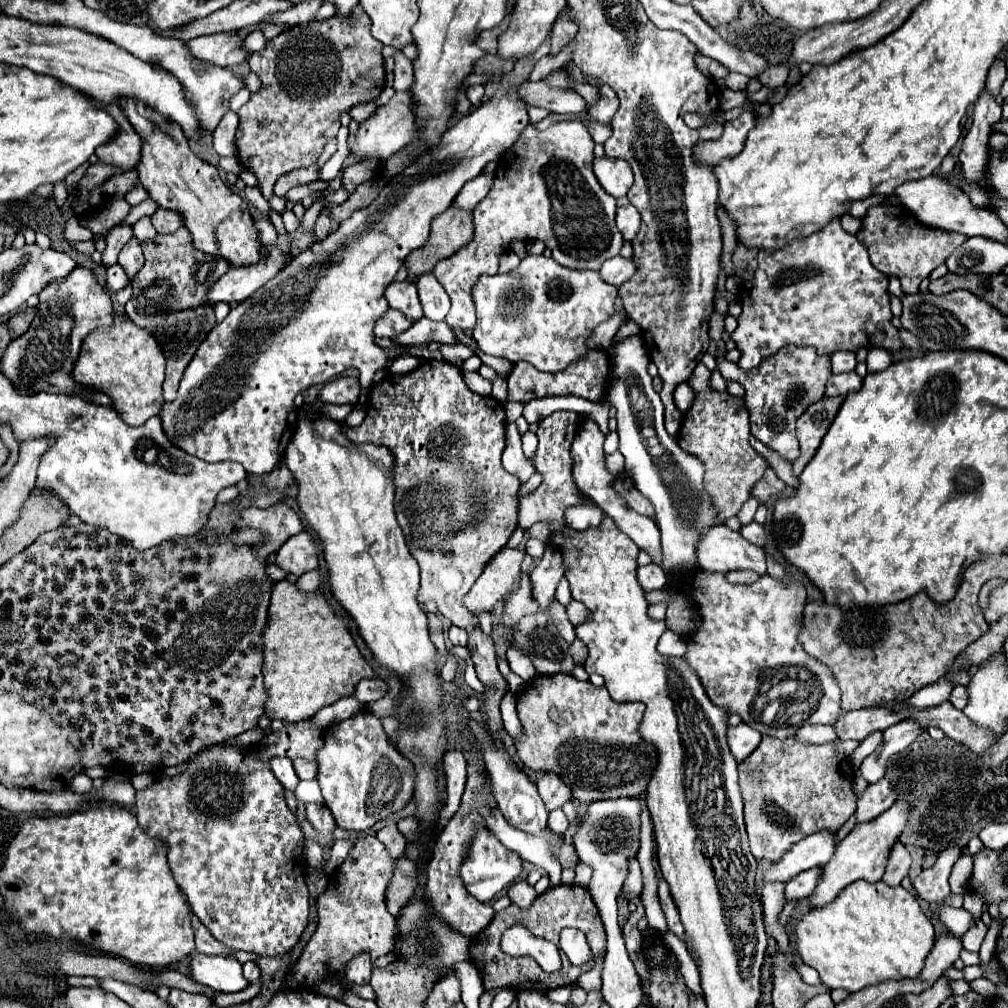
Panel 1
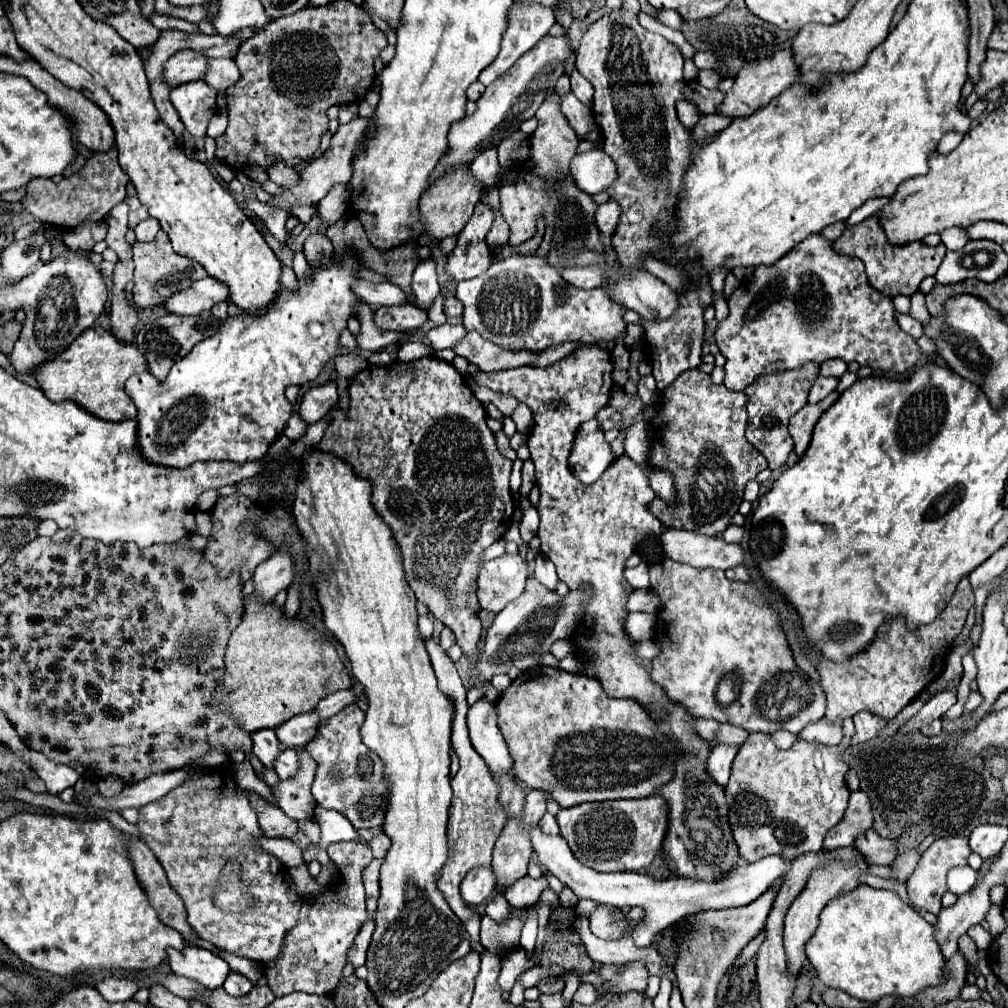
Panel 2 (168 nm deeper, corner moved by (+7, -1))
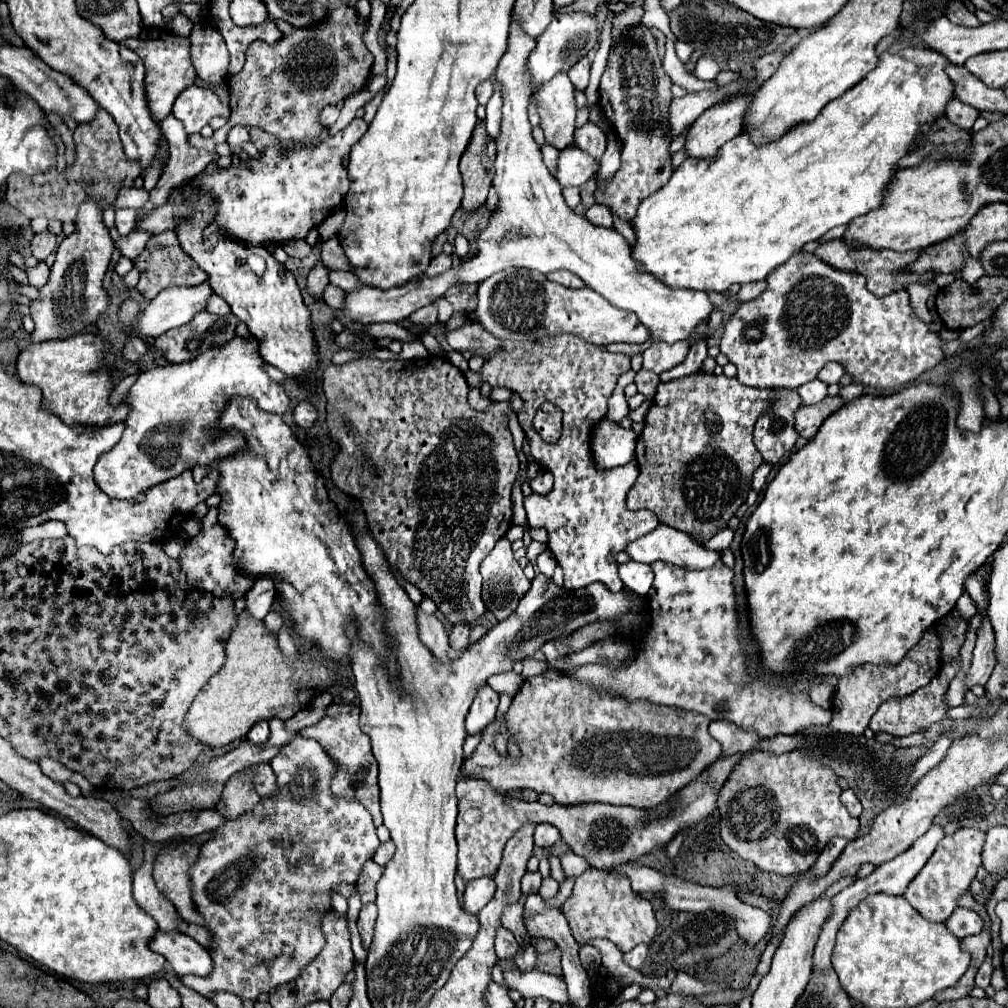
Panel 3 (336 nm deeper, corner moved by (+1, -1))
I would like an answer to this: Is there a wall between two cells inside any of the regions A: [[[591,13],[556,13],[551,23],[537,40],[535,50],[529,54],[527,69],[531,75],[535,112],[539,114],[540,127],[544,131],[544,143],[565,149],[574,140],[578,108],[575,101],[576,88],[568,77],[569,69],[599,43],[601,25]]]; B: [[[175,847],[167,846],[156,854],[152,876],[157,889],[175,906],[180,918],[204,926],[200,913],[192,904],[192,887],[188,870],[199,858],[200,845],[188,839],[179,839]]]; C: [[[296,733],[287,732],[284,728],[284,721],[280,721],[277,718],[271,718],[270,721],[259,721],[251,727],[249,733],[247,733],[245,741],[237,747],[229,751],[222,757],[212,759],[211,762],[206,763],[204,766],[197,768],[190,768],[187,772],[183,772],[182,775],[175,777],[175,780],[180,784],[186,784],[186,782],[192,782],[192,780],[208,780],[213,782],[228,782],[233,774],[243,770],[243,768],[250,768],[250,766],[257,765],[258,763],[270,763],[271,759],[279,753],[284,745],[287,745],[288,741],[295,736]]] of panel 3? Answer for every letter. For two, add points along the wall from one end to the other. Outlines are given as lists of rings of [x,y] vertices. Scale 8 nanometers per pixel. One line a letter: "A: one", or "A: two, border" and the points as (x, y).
A: two, border (567, 72), (557, 72), (548, 80), (543, 81), (533, 91)
B: one
C: two, border (268, 721), (269, 735), (264, 742), (253, 743), (245, 739)

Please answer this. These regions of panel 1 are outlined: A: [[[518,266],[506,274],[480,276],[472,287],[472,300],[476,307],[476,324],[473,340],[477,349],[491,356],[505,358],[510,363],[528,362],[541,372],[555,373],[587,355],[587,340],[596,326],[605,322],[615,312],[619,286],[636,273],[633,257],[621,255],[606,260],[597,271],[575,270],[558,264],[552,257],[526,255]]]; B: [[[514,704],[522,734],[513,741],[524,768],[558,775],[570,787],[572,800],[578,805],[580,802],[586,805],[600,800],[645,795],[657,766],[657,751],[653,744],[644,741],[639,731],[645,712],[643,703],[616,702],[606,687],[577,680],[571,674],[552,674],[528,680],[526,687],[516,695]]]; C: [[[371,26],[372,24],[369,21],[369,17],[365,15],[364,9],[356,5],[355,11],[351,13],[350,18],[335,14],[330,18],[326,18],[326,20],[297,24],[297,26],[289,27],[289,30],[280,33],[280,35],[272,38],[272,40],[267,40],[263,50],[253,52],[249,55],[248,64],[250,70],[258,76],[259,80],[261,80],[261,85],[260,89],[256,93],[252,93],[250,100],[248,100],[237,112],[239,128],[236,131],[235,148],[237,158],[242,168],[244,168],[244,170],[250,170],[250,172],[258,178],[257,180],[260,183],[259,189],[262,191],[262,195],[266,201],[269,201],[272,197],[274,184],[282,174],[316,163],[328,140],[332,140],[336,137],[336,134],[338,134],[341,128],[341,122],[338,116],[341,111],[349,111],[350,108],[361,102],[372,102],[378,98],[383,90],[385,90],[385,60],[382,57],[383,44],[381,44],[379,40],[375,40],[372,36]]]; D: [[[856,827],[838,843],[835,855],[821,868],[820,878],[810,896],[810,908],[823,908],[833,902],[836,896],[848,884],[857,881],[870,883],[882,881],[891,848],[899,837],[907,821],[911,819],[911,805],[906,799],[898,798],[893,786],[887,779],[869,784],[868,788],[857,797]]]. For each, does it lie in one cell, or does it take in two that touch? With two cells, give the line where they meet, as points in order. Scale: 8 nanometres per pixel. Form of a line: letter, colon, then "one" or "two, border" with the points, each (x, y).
A: two, border (597, 270), (599, 276), (605, 282), (618, 287)
B: one
C: one
D: two, border (898, 798), (888, 809), (876, 817), (857, 824)

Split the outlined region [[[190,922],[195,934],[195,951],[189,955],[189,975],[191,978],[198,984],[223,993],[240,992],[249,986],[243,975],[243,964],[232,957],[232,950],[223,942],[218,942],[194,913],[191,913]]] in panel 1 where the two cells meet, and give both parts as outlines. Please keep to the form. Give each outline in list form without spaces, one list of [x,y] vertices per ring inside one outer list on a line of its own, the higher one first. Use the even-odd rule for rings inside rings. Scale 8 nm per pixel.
[[[191,913],[190,922],[194,928],[195,951],[201,954],[232,956],[232,950],[223,942],[218,942],[194,913]]]
[[[194,951],[189,955],[189,975],[193,980],[217,992],[240,992],[249,986],[243,975],[243,964],[232,956],[201,954]]]

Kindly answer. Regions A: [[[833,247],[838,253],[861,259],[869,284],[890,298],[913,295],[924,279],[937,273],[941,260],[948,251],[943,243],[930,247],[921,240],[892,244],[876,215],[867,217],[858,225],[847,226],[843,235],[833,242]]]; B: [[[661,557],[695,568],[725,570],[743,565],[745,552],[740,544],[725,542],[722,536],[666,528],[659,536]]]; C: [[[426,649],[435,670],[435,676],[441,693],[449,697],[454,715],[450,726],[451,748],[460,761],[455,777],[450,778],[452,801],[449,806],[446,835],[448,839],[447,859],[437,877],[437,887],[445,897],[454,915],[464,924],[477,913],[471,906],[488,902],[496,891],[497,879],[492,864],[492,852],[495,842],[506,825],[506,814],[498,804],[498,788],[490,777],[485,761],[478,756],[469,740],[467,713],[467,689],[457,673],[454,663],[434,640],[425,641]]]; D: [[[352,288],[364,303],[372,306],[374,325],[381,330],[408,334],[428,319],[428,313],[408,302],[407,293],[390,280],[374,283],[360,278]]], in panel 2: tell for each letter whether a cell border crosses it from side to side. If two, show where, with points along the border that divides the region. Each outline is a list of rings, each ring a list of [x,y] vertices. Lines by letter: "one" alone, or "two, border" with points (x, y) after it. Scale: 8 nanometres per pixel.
A: one
B: one
C: two, border (490, 865), (474, 866), (460, 881), (460, 896), (470, 906)
D: two, border (408, 303), (396, 304), (390, 307), (381, 305), (373, 309)

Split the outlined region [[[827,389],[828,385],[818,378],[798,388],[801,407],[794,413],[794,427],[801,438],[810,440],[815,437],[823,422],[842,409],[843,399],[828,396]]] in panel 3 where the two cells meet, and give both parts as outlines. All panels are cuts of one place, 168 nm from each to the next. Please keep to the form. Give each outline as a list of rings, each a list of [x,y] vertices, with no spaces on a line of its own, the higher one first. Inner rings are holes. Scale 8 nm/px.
[[[816,378],[798,388],[801,406],[815,405],[827,395],[828,385]]]
[[[825,396],[822,401],[815,405],[801,406],[794,413],[794,427],[799,436],[806,440],[815,437],[823,422],[832,413],[838,412],[843,407],[843,399],[839,396]]]

